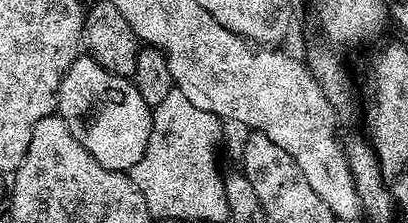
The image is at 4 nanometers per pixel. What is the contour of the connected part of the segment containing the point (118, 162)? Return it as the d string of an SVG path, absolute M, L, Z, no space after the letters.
M80 57L73 61L73 65L69 65L59 86L57 113L65 121L65 125L69 125L69 133L73 133L73 137L77 137L77 141L81 141L85 150L97 162L105 165L105 169L130 172L131 167L137 165L137 161L141 161L145 153L145 145L149 145L152 108L148 107L141 93L137 93L130 78L109 73L101 69L101 65L97 65L97 61L92 59Z

